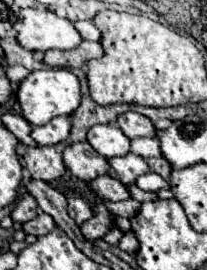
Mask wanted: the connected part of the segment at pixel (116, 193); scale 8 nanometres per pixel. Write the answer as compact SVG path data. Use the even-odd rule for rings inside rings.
M100 176L96 178L90 188L102 198L102 200L110 200L110 202L118 202L118 200L130 200L130 192L128 188L118 182L116 178L112 176Z

